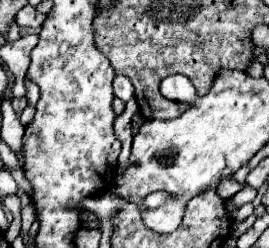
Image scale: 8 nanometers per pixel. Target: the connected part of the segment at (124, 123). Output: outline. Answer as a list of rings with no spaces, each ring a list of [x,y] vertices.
[[[134,100],[126,102],[126,110],[122,116],[116,118],[114,122],[114,132],[116,132],[116,138],[122,142],[122,148],[120,152],[120,158],[118,158],[118,171],[117,176],[121,176],[121,173],[126,170],[126,164],[129,162],[131,146],[132,146],[132,128],[130,128],[130,120],[132,116],[138,112],[138,104]]]

